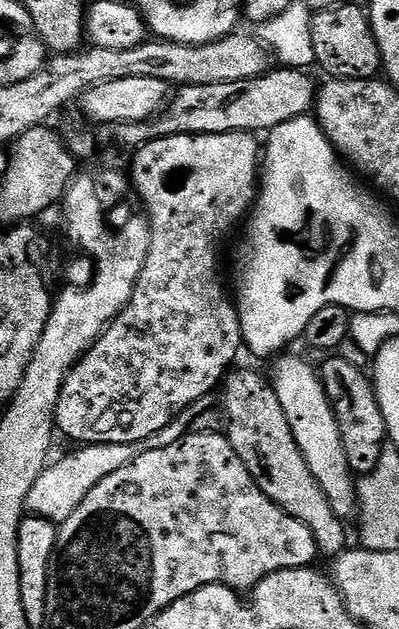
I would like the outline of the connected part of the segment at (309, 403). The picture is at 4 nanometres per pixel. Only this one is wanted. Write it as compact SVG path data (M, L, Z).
M285 353L276 360L271 374L273 392L279 397L279 405L283 405L283 413L287 413L287 425L291 425L291 433L303 453L303 461L307 461L307 469L311 469L311 477L319 481L319 489L331 501L331 509L335 517L343 521L358 514L357 485L355 472L349 463L349 455L341 444L339 421L333 412L331 401L323 389L318 368L312 367L305 359L297 355Z

